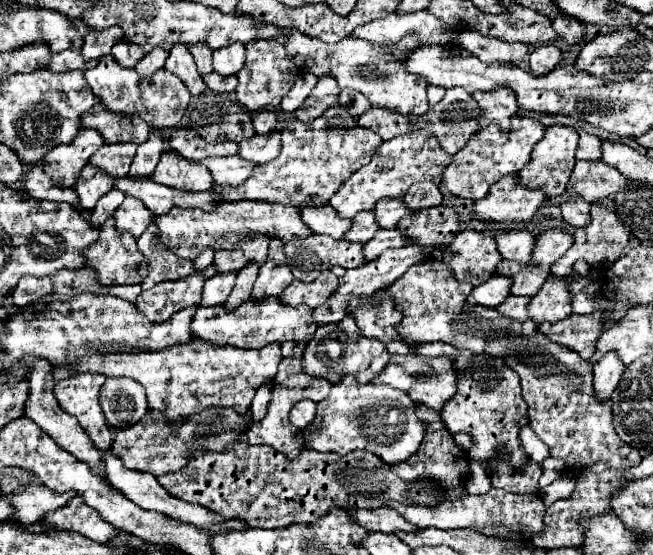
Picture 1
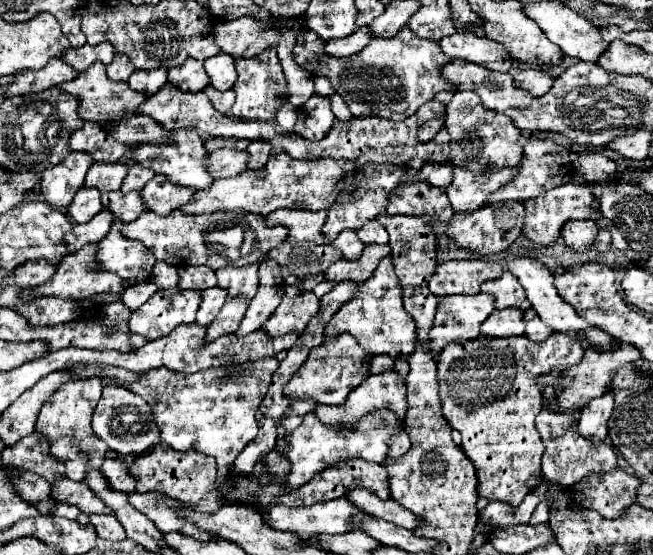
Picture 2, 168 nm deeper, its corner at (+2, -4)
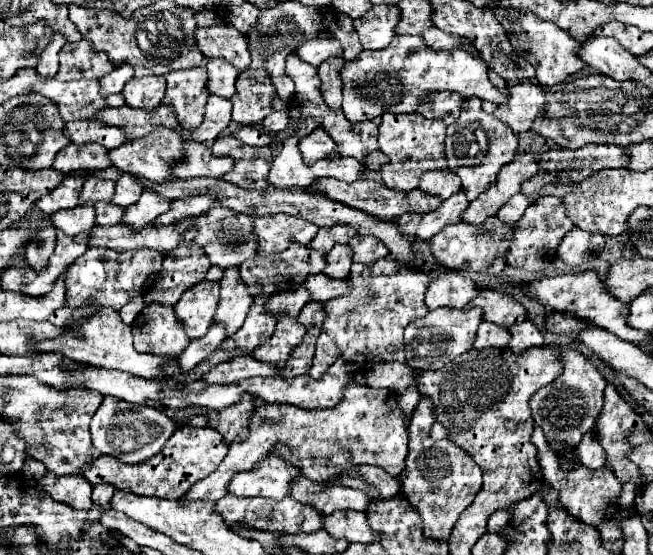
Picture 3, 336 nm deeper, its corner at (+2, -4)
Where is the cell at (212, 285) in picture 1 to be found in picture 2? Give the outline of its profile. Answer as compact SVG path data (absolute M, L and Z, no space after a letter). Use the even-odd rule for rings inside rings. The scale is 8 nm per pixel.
M219 286L203 290L201 292L201 306L197 312L197 324L207 328L215 320L215 316L219 314L219 310L223 308L225 300L227 300L227 294Z

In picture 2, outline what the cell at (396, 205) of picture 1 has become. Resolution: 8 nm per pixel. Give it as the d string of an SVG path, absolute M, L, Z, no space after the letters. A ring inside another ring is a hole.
M369 220L361 230L357 230L357 236L359 236L359 240L365 246L371 246L371 244L387 244L389 242L387 230L377 220Z

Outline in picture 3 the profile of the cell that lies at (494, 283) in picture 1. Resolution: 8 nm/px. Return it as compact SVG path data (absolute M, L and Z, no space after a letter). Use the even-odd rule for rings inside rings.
M435 308L427 316L413 320L405 328L405 354L407 364L417 370L439 370L455 356L467 352L475 342L475 332L479 328L479 308L457 310L457 308Z

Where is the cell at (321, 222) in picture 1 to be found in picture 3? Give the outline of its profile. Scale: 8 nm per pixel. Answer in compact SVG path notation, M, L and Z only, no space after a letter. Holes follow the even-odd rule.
M273 214L273 216L261 216L255 218L253 232L259 238L259 254L277 254L289 248L291 242L309 244L319 228L317 224L311 224L303 218L287 216L287 214Z

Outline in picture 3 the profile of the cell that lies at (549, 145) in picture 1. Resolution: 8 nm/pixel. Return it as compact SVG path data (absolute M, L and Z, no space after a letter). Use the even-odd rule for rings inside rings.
M525 152L525 154L517 154L515 160L511 164L505 164L495 180L495 184L491 188L487 188L487 192L483 192L483 196L477 196L469 208L463 212L463 220L469 224L483 224L487 216L493 216L499 212L499 208L503 204L507 204L507 200L521 192L523 182L531 180L531 176L535 176L537 168L539 168L539 160L535 158L535 152Z

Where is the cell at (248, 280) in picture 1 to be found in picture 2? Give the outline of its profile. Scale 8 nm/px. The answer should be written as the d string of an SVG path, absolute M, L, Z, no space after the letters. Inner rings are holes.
M227 300L225 306L221 308L219 316L213 320L213 324L207 328L207 334L205 334L205 340L215 340L219 336L227 336L227 334L233 334L243 316L245 316L245 310L247 310L247 300Z

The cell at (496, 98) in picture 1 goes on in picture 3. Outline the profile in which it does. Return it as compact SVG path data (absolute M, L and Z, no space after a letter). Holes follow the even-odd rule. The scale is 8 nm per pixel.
M463 98L463 112L459 114L459 120L447 128L445 138L445 158L453 172L461 178L461 184L467 192L467 198L473 202L483 190L487 190L493 182L499 170L511 162L517 154L517 136L491 114L485 114L481 108L479 98Z

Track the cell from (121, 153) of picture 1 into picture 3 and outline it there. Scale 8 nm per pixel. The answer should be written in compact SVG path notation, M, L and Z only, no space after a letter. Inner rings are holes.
M87 176L81 190L81 202L97 202L97 200L111 202L113 192L115 192L115 182L99 180L97 176Z

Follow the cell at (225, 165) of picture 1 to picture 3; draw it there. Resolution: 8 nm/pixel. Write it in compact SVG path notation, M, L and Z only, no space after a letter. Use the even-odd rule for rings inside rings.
M159 126L153 132L149 132L147 136L139 138L139 140L129 140L129 142L121 144L119 148L111 150L109 158L111 158L113 166L117 166L121 172L129 172L133 176L143 176L151 182L163 184L167 180L177 180L173 170L175 170L175 164L179 164L179 160L183 160L183 144L185 144L185 138L181 138L179 132Z

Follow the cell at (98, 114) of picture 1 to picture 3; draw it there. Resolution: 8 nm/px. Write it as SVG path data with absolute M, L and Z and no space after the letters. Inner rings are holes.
M69 144L63 150L59 150L59 156L53 162L53 168L59 172L97 172L111 166L111 160L107 156L107 148L99 144Z

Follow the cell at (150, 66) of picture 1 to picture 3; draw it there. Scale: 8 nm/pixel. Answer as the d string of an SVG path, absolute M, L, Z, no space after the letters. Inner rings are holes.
M165 76L133 78L125 84L123 96L131 108L155 108L165 96Z

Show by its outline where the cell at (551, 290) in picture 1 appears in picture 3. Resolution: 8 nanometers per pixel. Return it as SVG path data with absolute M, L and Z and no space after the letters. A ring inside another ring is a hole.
M525 320L521 324L513 324L511 334L513 334L513 338L507 344L507 348L511 348L513 352L523 352L531 346L541 346L543 344L541 328L531 320Z

